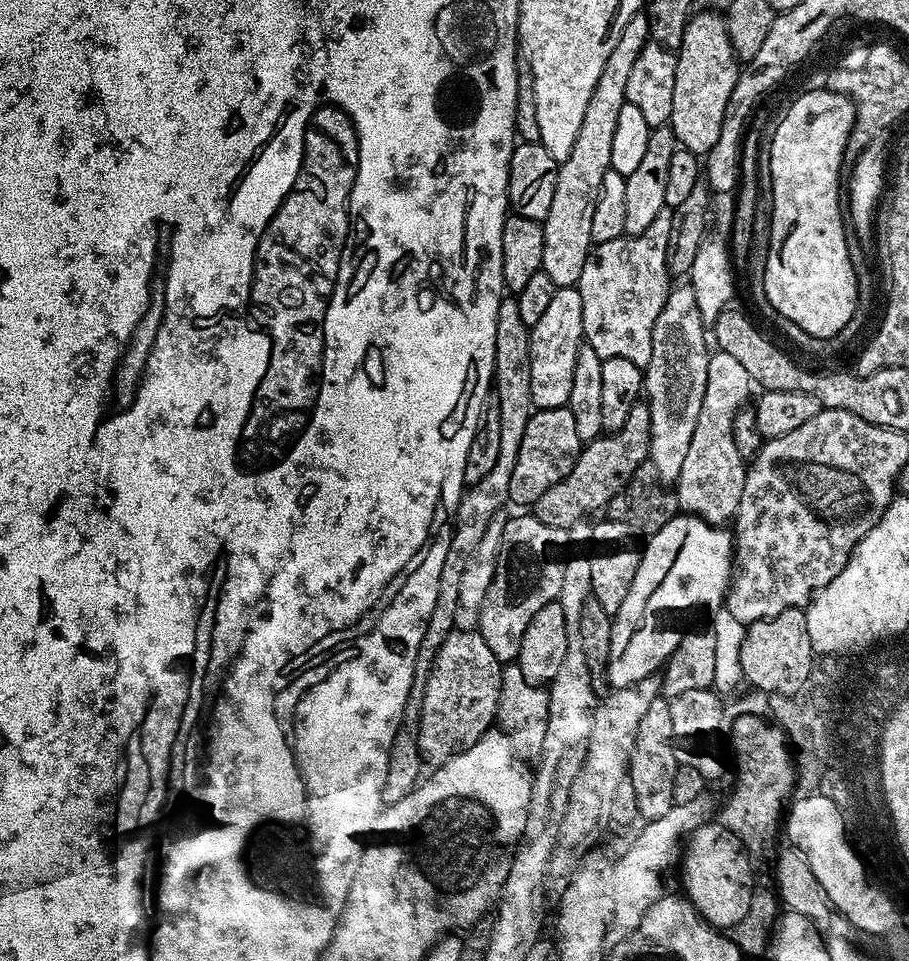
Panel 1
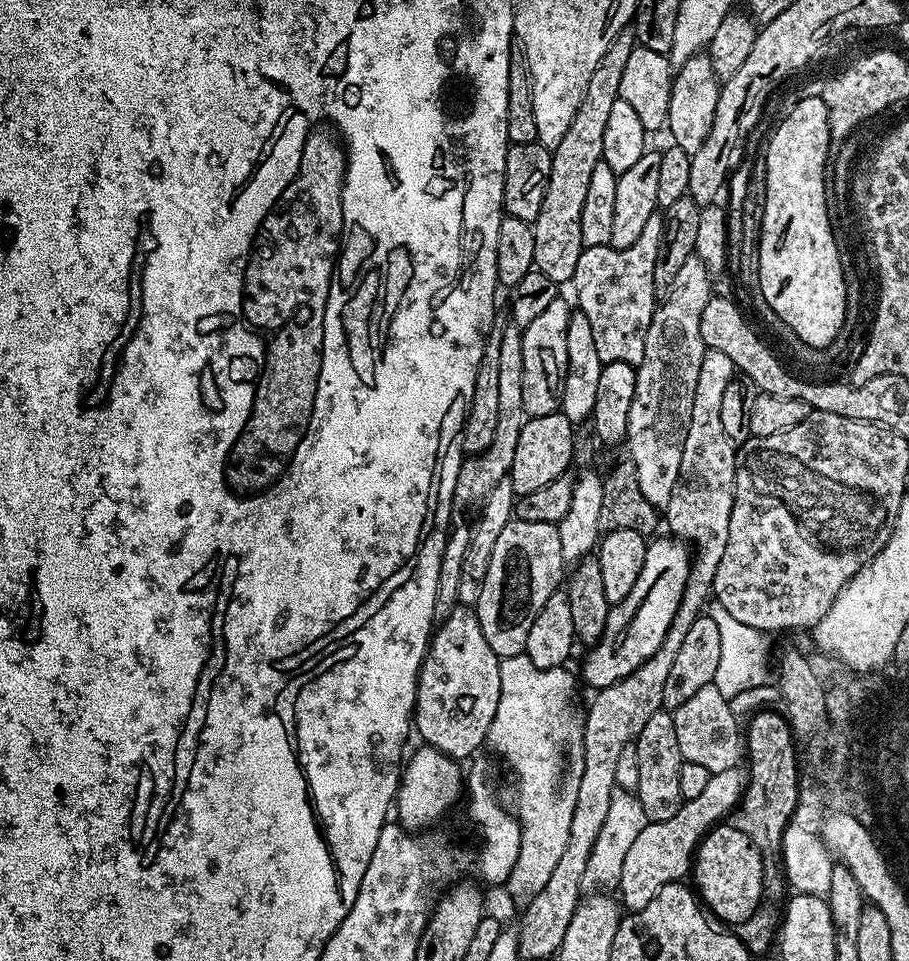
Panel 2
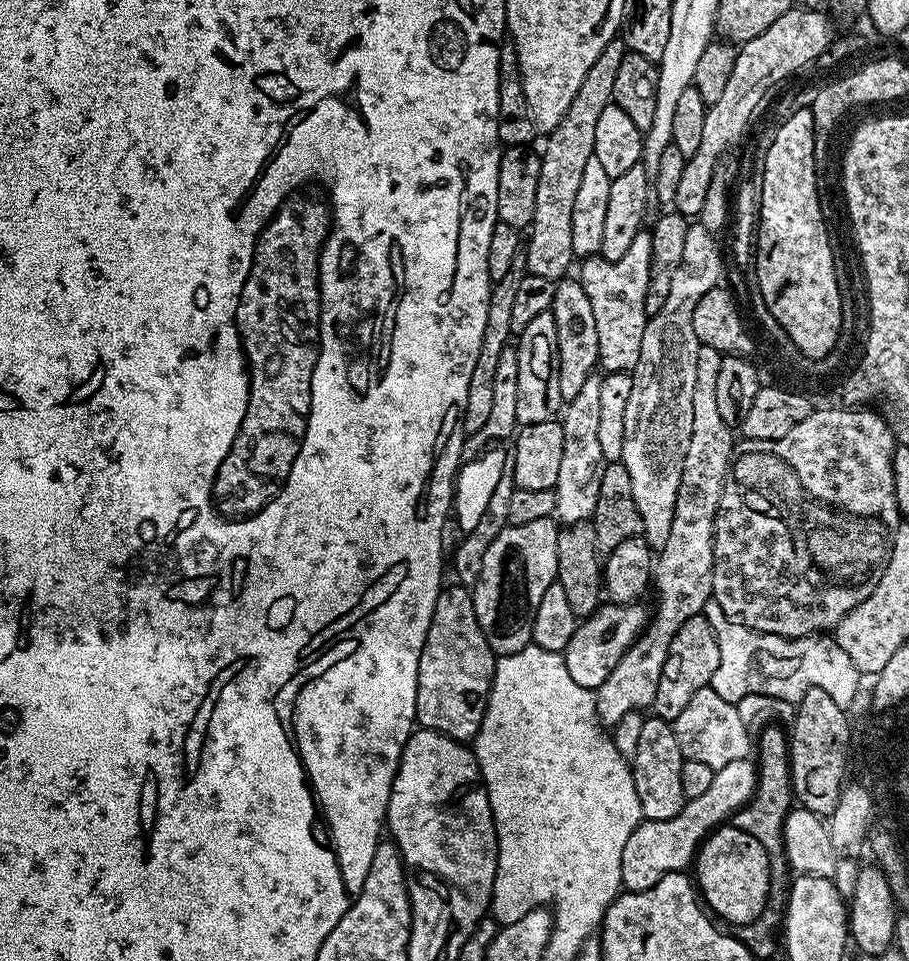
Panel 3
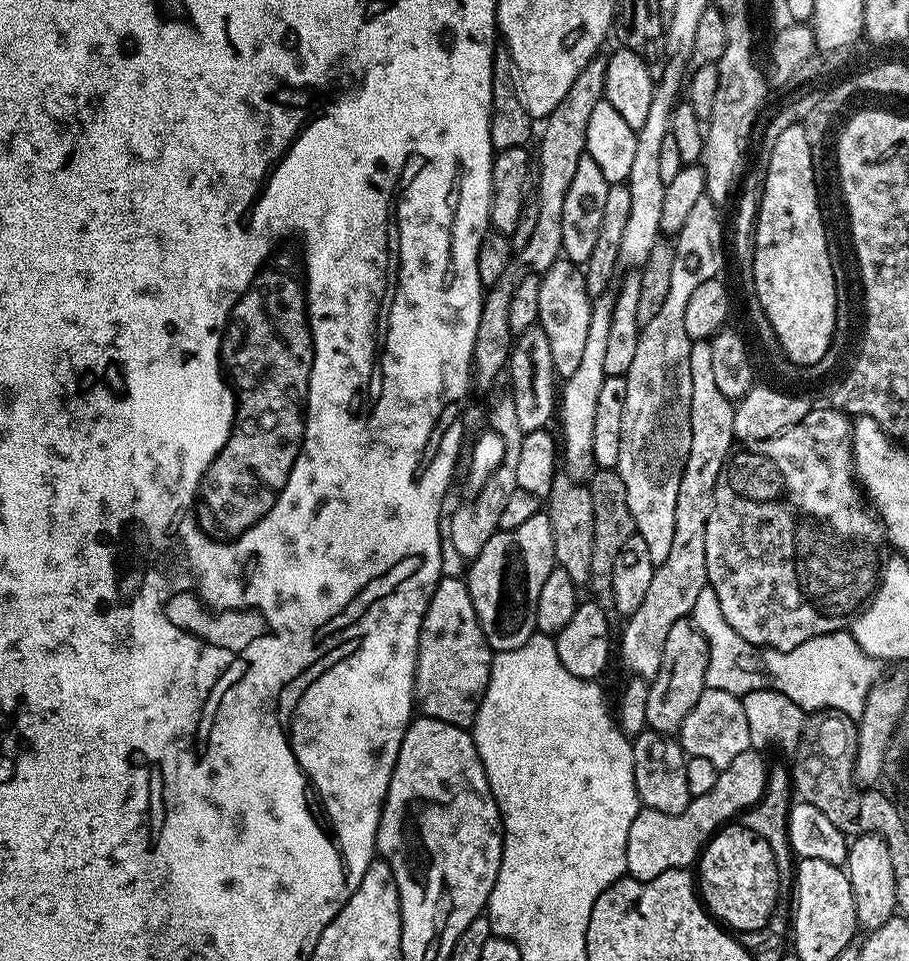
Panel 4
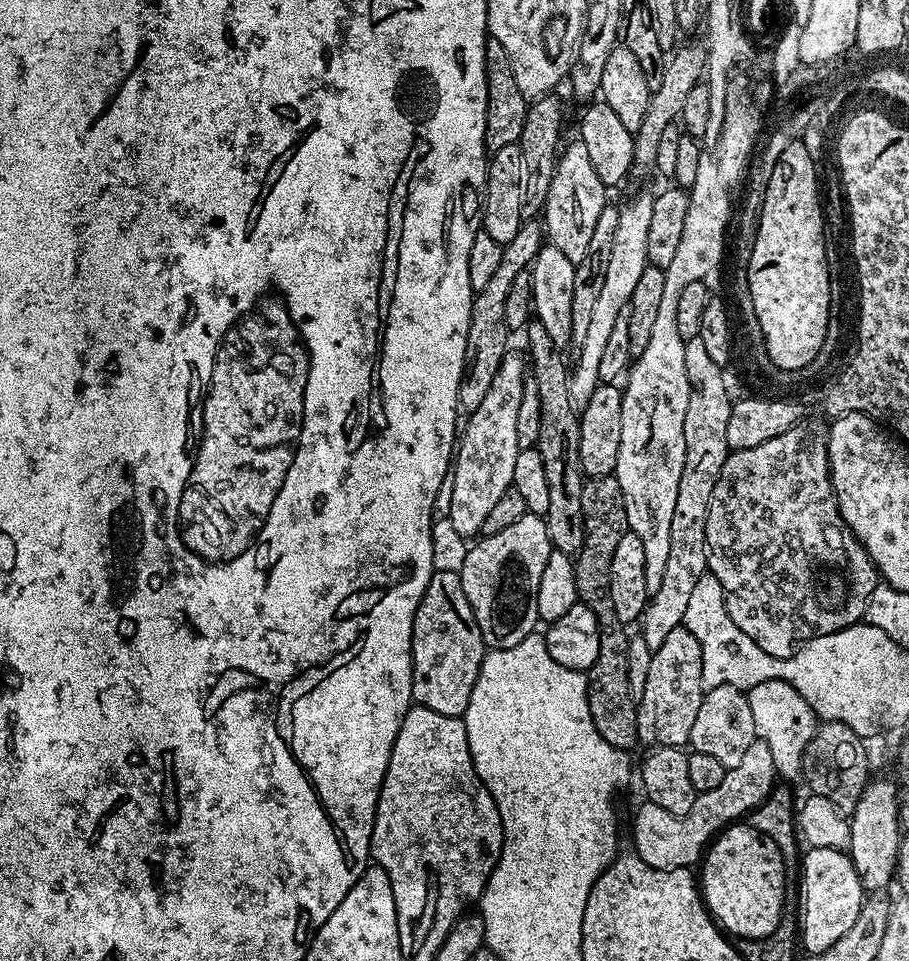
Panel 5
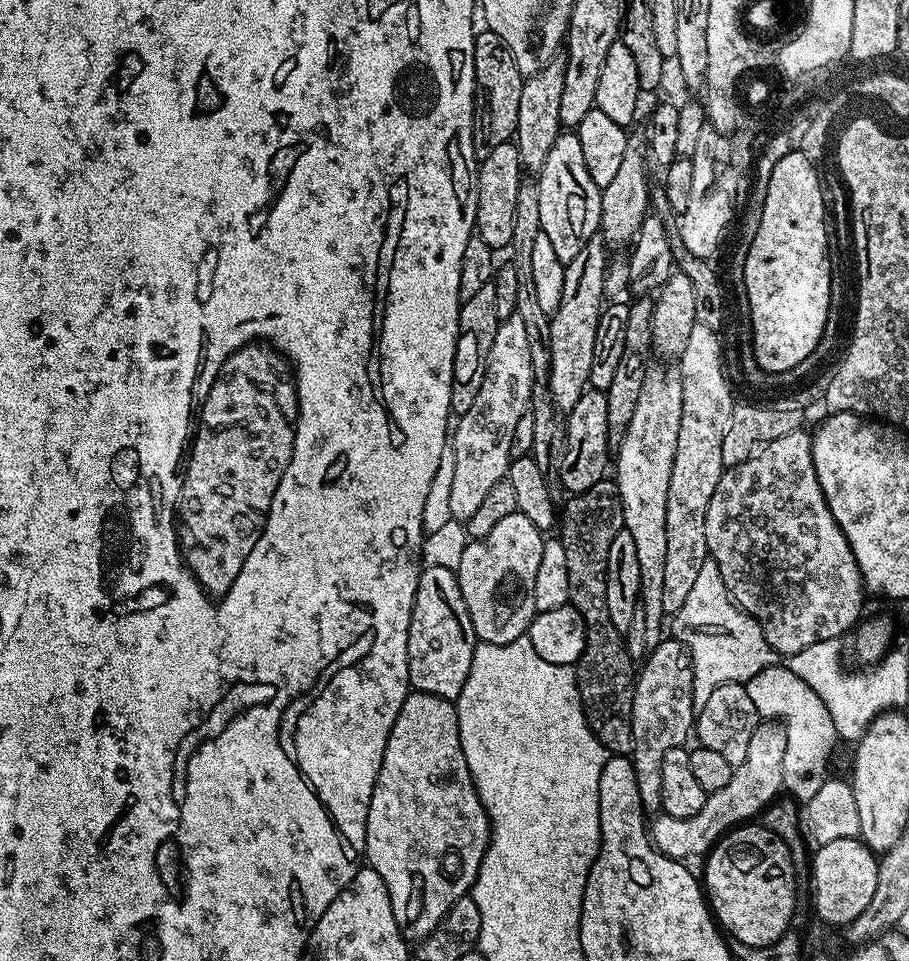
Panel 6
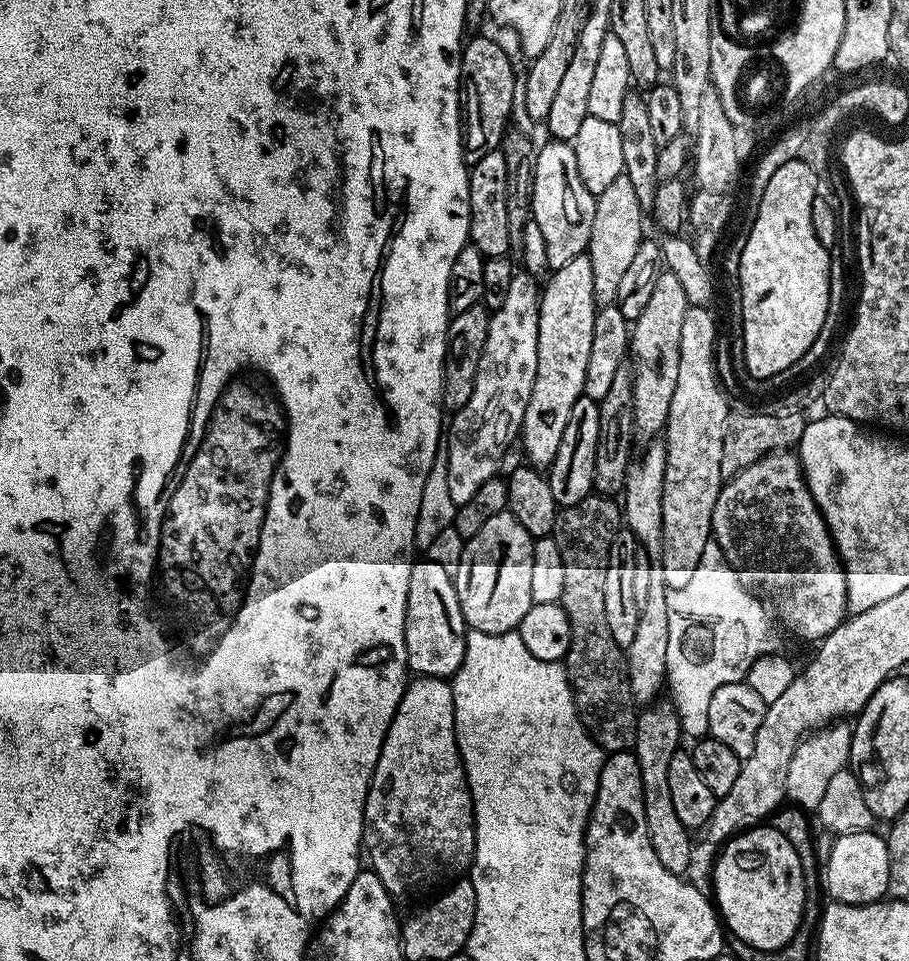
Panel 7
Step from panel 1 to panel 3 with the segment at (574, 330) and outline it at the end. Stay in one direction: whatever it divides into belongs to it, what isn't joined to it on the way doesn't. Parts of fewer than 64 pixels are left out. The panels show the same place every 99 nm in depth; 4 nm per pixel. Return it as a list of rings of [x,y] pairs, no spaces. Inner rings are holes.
[[[552,311],[546,314],[538,314],[538,318],[532,319],[531,322],[526,325],[526,330],[519,332],[514,347],[518,354],[517,425],[524,427],[537,422],[557,419],[557,417],[561,415],[562,405],[565,401],[562,398],[562,390],[558,390],[558,330],[554,327],[554,314]]]

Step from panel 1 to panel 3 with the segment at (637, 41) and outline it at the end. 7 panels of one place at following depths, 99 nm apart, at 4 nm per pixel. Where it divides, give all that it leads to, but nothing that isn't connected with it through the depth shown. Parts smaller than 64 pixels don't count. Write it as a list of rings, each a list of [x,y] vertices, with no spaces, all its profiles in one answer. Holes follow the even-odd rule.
[[[617,38],[606,42],[602,54],[594,66],[586,73],[570,110],[562,114],[562,122],[553,132],[547,133],[548,140],[540,152],[542,174],[538,174],[538,194],[534,198],[534,218],[530,225],[532,237],[526,240],[526,268],[531,275],[538,278],[550,278],[557,282],[569,275],[568,267],[574,263],[570,241],[570,213],[574,210],[574,197],[578,195],[578,181],[582,179],[582,170],[590,162],[594,150],[594,126],[602,110],[612,103],[614,78],[618,75],[618,66],[625,54],[623,39]]]

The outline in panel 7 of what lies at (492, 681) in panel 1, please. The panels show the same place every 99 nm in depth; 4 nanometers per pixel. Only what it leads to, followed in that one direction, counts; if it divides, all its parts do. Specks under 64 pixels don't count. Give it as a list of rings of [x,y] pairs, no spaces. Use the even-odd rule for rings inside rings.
[[[427,558],[417,559],[410,570],[410,586],[406,590],[406,618],[404,619],[404,641],[408,671],[416,676],[433,676],[448,680],[462,666],[466,654],[466,625],[462,618],[462,606],[458,602],[456,581],[453,573]]]

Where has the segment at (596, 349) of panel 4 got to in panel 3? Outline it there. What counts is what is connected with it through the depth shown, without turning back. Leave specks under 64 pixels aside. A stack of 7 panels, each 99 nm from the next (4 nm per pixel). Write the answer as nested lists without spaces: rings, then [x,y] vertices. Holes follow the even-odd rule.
[[[593,374],[586,378],[586,386],[581,386],[575,398],[563,405],[559,417],[562,426],[562,463],[558,466],[555,519],[561,525],[577,524],[591,520],[594,506],[598,506],[598,486],[602,479],[600,471],[606,467],[602,446],[598,443],[598,417],[600,376]]]

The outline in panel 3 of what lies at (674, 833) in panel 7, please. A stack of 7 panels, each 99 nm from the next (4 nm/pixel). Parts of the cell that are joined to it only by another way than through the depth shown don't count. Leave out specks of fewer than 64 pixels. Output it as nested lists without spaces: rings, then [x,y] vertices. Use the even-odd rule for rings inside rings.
[[[702,614],[686,618],[678,634],[674,634],[674,642],[670,642],[666,666],[662,666],[662,678],[658,678],[658,694],[654,694],[651,711],[663,720],[676,720],[678,714],[686,710],[690,698],[694,698],[698,690],[711,685],[714,670],[718,670],[718,638],[714,634],[714,626],[710,626]]]

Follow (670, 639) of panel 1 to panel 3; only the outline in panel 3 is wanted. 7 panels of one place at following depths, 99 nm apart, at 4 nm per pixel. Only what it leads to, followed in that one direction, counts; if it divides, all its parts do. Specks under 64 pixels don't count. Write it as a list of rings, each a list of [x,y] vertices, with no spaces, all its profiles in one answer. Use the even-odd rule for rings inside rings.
[[[611,602],[601,603],[594,614],[583,617],[577,623],[574,630],[574,638],[564,647],[563,657],[566,662],[566,670],[570,670],[570,678],[578,682],[578,686],[586,686],[595,690],[606,682],[610,670],[618,666],[622,654],[630,650],[630,646],[638,639],[644,631],[648,622],[649,609],[643,608],[643,603],[635,604],[613,604]]]

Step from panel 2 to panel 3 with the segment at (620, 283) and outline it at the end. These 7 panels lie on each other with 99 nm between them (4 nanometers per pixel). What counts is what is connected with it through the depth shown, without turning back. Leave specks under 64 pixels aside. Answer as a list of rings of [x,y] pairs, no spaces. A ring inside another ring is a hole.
[[[641,230],[634,238],[630,250],[617,260],[605,260],[597,254],[589,256],[578,273],[582,290],[590,298],[594,310],[594,323],[598,330],[599,367],[605,373],[632,372],[638,366],[638,354],[642,354],[642,334],[648,325],[646,314],[646,286],[650,282],[651,231]]]

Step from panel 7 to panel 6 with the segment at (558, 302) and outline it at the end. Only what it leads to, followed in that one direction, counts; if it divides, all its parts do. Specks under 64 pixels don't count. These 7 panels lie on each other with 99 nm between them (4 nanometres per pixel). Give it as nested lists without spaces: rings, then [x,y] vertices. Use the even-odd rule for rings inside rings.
[[[594,238],[564,266],[562,302],[551,316],[549,394],[557,409],[567,414],[574,402],[582,398],[589,387],[590,362],[594,362],[594,342],[598,334],[600,313],[606,307],[604,276],[608,273],[610,252],[603,239]]]

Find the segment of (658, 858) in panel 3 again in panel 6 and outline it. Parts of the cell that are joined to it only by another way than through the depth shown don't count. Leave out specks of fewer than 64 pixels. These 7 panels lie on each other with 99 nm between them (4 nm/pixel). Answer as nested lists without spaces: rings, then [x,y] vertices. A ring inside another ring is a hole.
[[[771,718],[757,724],[746,750],[746,762],[733,767],[730,782],[722,786],[722,790],[711,793],[694,818],[683,820],[660,814],[651,821],[650,839],[657,852],[681,862],[687,861],[687,856],[703,857],[712,851],[716,841],[729,830],[759,817],[765,806],[781,795],[784,786],[782,758],[785,754],[786,730],[783,724]]]

